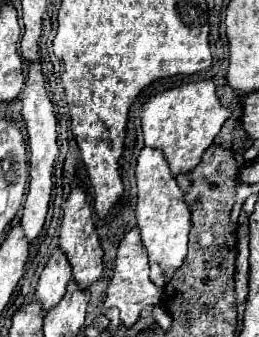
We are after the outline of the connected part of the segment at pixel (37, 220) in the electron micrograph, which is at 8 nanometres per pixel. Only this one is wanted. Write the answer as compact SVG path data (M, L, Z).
M32 62L28 68L28 78L26 86L22 90L22 116L26 120L26 130L28 130L28 146L30 146L30 186L28 186L28 196L24 202L24 214L22 214L22 226L26 232L28 240L36 240L38 234L44 228L44 220L48 214L48 204L52 196L52 166L58 154L58 136L56 136L56 116L52 102L48 98L46 86L44 86L44 76L40 70L40 64Z

